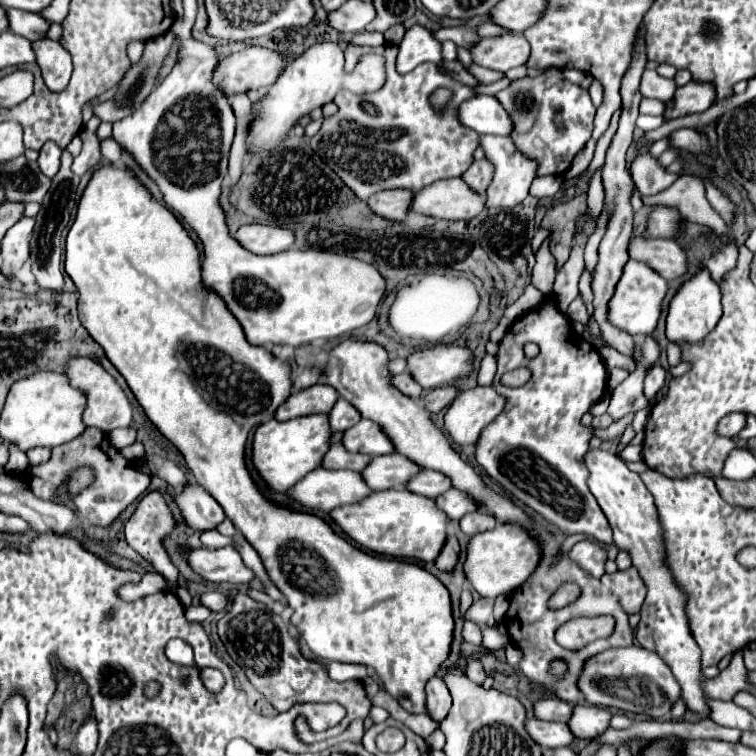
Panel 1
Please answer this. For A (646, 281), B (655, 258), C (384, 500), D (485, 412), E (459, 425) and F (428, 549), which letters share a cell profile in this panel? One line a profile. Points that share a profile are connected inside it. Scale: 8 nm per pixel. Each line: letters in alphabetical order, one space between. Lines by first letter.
A
B
C F
D E

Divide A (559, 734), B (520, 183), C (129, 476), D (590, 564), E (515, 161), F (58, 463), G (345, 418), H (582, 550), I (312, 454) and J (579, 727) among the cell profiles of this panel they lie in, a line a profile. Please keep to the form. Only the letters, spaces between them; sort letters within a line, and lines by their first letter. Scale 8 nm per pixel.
A
B E
C F
D H
G
I
J

